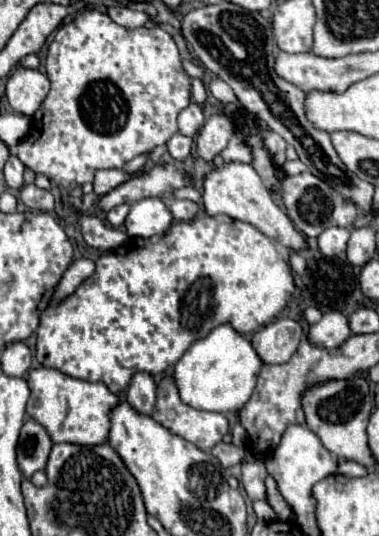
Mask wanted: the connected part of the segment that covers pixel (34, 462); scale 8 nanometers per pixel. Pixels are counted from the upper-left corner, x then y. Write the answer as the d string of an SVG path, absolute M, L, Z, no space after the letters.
M27 418L17 444L17 464L25 478L31 478L37 470L45 470L51 446L53 442L45 428L33 418Z

